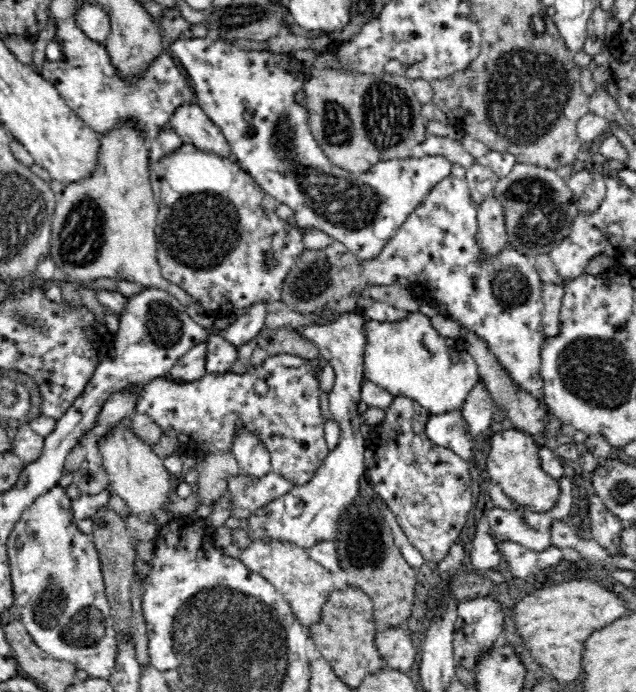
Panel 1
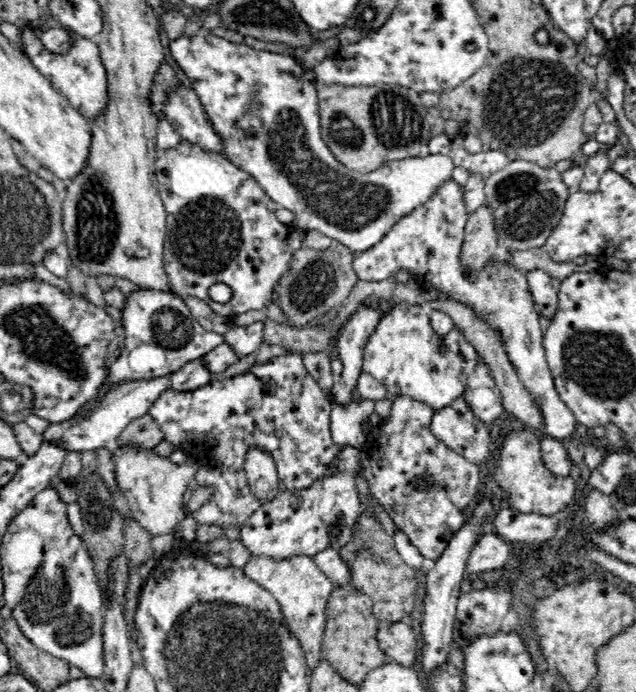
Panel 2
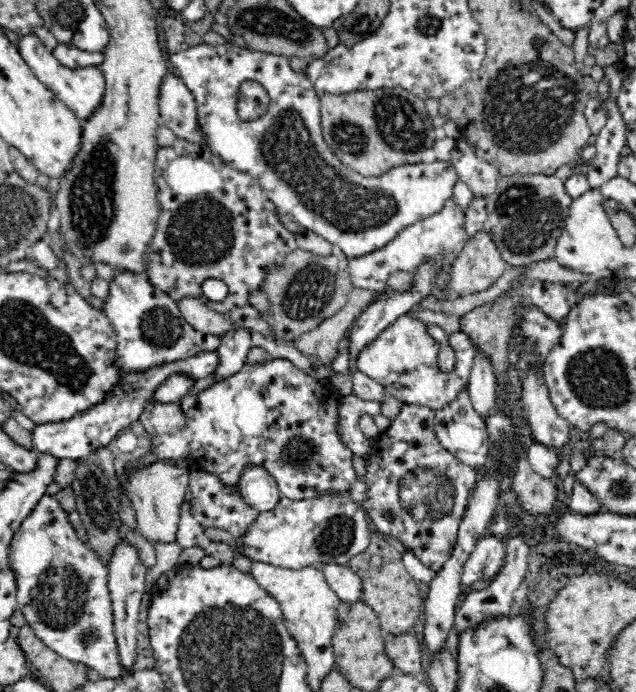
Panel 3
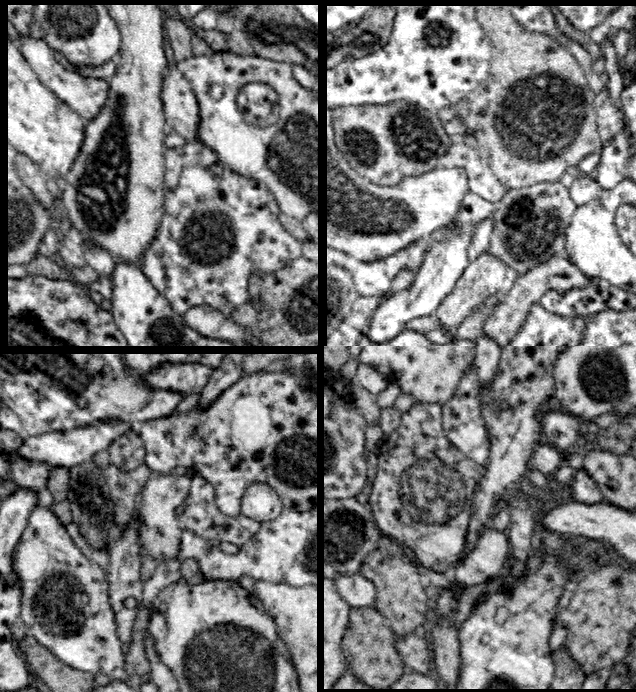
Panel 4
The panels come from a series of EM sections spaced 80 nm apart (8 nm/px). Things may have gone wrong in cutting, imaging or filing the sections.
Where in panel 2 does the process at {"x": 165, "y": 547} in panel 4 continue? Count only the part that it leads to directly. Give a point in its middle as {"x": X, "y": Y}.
{"x": 156, "y": 488}

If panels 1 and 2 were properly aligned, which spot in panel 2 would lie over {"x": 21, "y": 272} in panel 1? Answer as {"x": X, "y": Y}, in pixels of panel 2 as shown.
{"x": 33, "y": 277}

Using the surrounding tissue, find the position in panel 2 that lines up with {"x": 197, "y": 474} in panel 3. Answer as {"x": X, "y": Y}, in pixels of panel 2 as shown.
{"x": 203, "y": 471}

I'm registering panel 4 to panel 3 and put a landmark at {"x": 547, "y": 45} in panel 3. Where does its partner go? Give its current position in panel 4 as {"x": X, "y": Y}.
{"x": 555, "y": 50}

